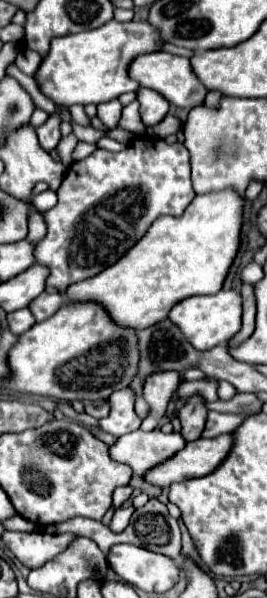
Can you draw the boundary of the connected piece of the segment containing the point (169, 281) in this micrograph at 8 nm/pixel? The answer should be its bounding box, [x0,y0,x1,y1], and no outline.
[65,190,243,330]

